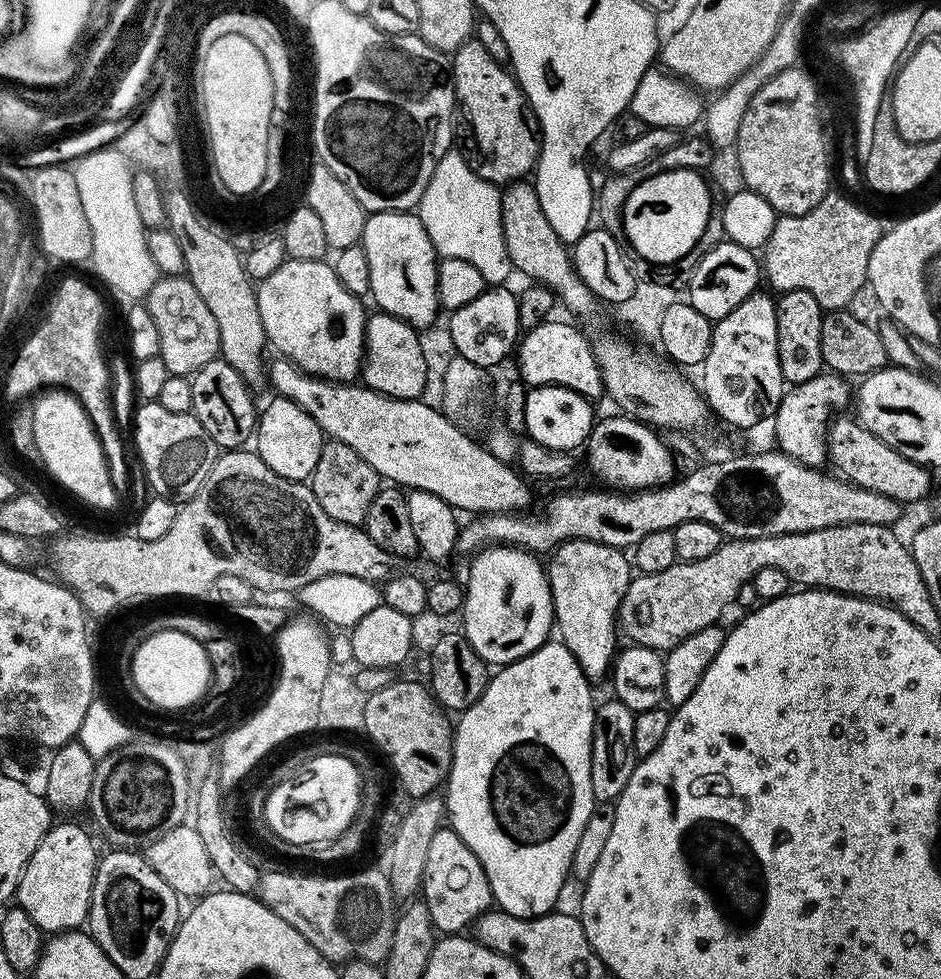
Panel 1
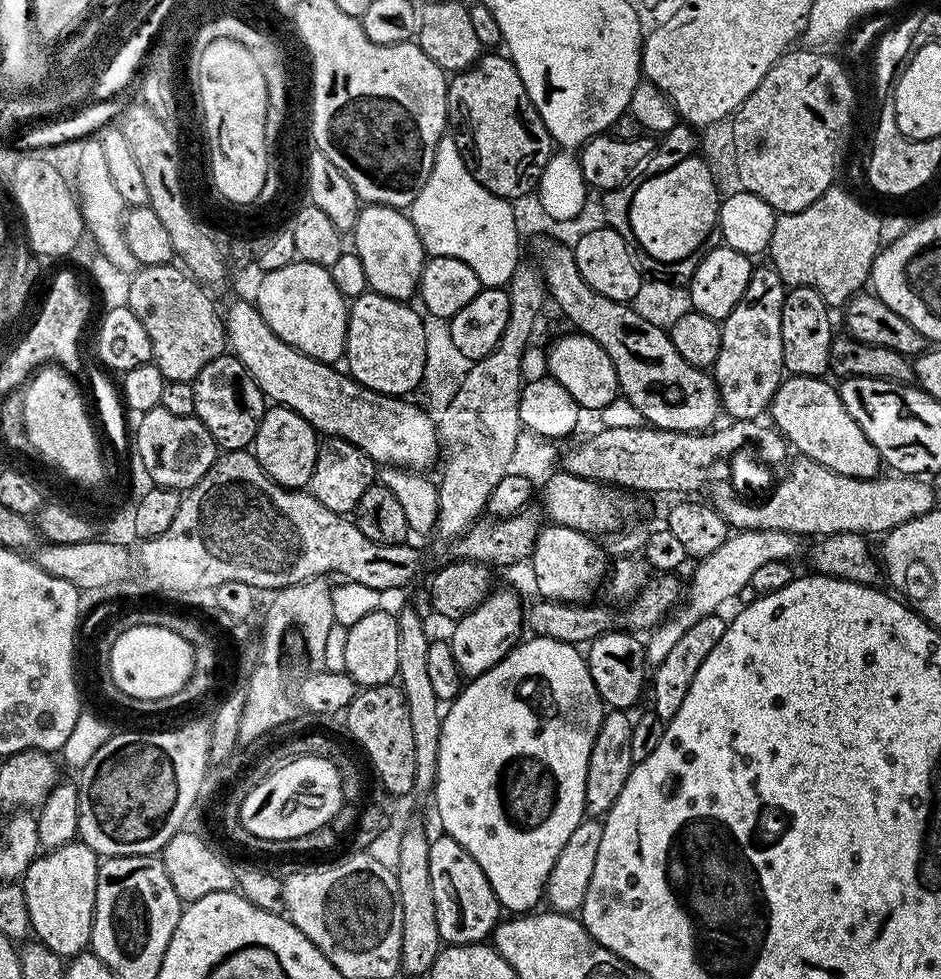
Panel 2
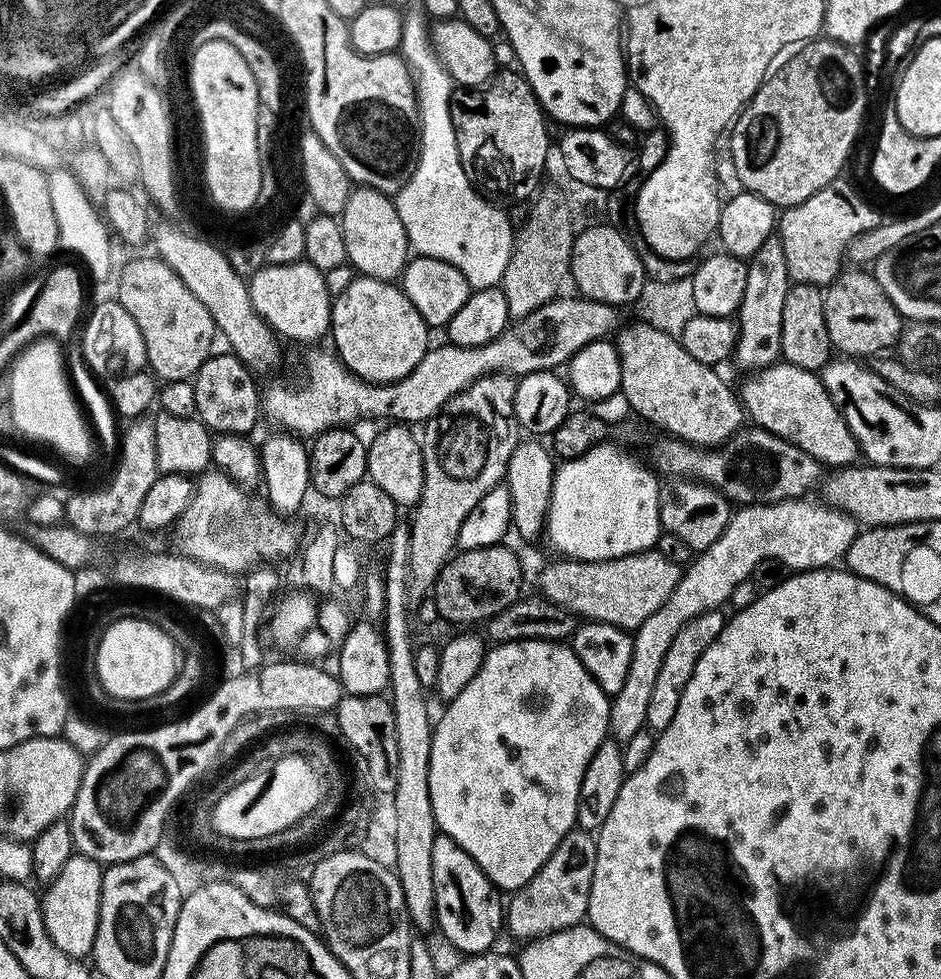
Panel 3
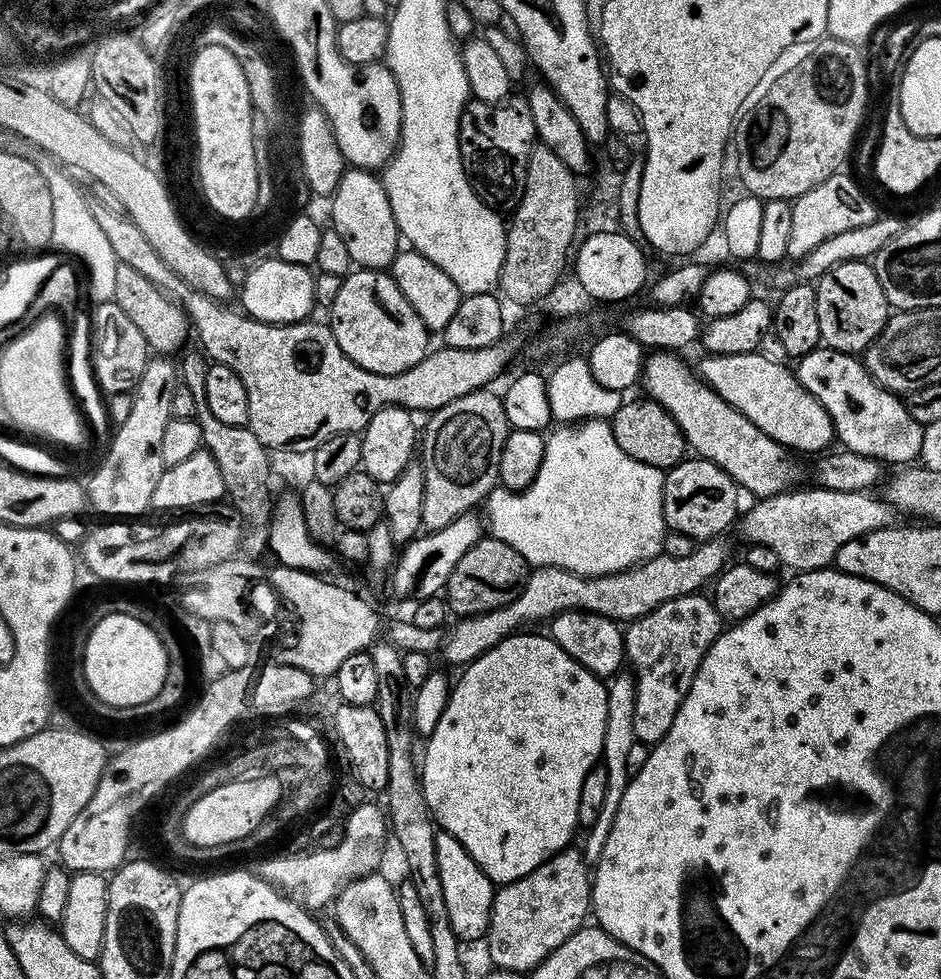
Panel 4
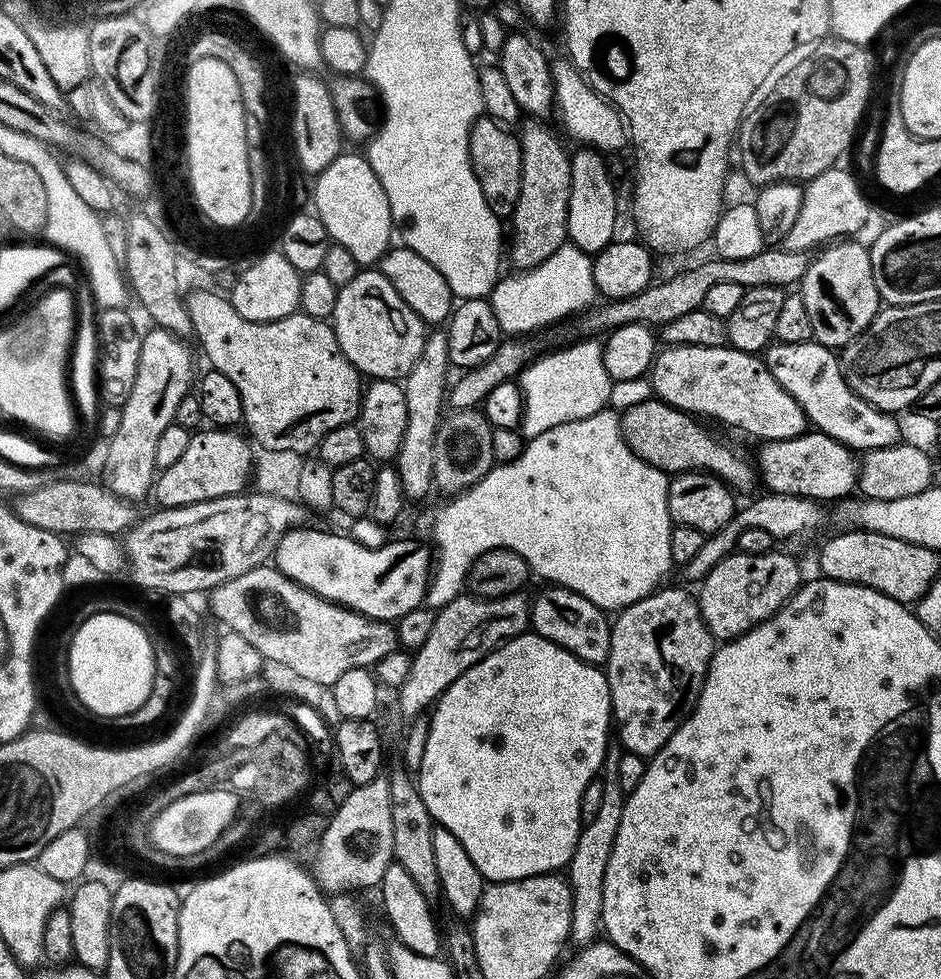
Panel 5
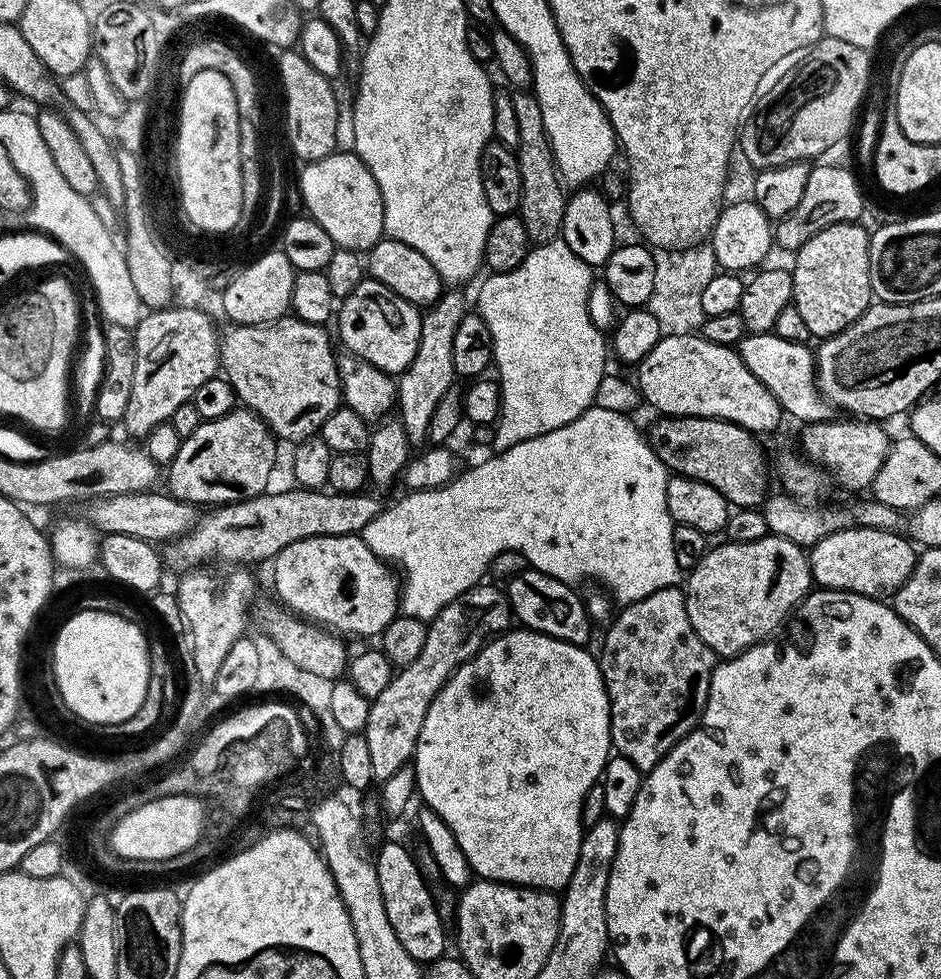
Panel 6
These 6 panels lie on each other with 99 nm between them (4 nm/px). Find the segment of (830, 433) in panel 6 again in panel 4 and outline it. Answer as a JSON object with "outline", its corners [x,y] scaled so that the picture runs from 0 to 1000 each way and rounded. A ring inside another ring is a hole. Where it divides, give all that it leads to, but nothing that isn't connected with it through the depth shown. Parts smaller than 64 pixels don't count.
{"outline":[[[690,359],[684,365],[682,396],[684,392],[685,398],[689,399],[685,400],[688,408],[704,414],[711,421],[712,427],[721,433],[721,438],[727,444],[730,457],[740,461],[736,463],[743,469],[759,472],[767,480],[772,480],[778,491],[792,504],[800,503],[800,508],[826,507],[828,503],[845,499],[851,493],[850,474],[846,471],[849,469],[833,455],[823,451],[823,447],[810,443],[810,439],[806,439],[806,435],[801,435],[801,431],[797,431],[793,423],[780,419],[780,415],[776,415],[776,411],[772,411],[758,396],[748,391],[736,377],[735,380],[731,377],[731,372],[725,365],[726,363],[717,360]]]}

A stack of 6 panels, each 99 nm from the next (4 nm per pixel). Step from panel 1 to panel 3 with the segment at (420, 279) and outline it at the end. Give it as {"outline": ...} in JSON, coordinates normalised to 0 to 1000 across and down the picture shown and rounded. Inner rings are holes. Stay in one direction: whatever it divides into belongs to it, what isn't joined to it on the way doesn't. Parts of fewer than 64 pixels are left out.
{"outline":[[[375,191],[360,227],[368,243],[370,269],[382,281],[417,288],[428,279],[436,265],[436,250],[416,199],[396,192]]]}

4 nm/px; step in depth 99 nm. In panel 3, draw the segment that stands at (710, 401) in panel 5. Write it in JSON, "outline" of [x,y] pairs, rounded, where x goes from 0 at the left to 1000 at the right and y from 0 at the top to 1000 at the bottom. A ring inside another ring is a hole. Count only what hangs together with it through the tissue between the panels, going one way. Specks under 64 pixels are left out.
{"outline":[[[826,370],[794,387],[784,396],[784,403],[802,436],[813,437],[818,443],[838,449],[848,456],[848,460],[857,460],[857,464],[877,476],[905,476],[911,473],[912,455],[908,443],[903,435],[899,435],[893,416],[882,407],[875,387],[868,381],[852,378],[852,374]]]}

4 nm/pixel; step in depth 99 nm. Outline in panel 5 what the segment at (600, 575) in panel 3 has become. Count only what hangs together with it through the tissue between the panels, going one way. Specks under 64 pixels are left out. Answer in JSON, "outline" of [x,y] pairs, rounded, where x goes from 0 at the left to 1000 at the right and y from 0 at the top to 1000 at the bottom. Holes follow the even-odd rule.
{"outline":[[[816,503],[804,511],[799,511],[795,516],[787,518],[778,526],[778,531],[767,541],[756,544],[747,554],[746,562],[742,562],[739,570],[733,570],[731,576],[726,577],[725,584],[728,584],[736,594],[747,592],[767,570],[777,568],[782,563],[782,555],[789,546],[789,541],[818,541],[818,545],[826,554],[842,552],[845,547],[859,547],[876,535],[877,516],[869,511],[852,509],[851,507],[841,507],[840,505],[827,505]],[[556,604],[547,605],[533,611],[511,613],[508,609],[490,607],[467,622],[461,631],[461,644],[457,644],[453,656],[441,663],[438,670],[436,688],[423,705],[419,719],[433,733],[442,733],[454,728],[462,720],[477,701],[486,695],[499,680],[507,678],[524,662],[531,661],[537,654],[552,650],[563,641],[561,623],[562,610]]]}

